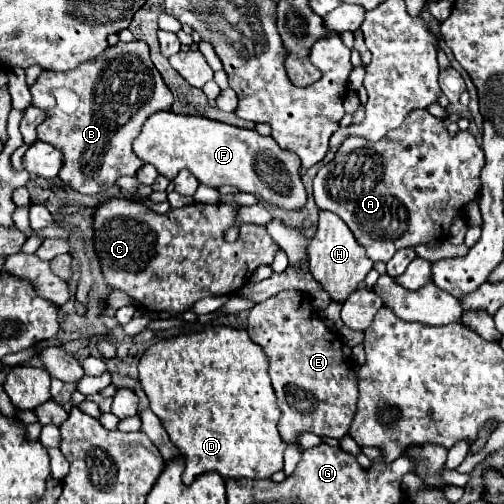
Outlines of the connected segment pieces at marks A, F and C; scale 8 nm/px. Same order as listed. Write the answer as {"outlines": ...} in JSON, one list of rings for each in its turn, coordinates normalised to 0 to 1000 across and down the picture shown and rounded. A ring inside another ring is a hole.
{"outlines":[[[[819,218],[792,254],[764,266],[752,282],[732,282],[712,270],[688,274],[665,302],[665,313],[633,333],[621,357],[621,393],[637,417],[653,417],[681,433],[712,484],[728,492],[728,508],[740,520],[768,520],[792,492],[891,468],[899,413],[923,413],[927,401],[950,389],[950,345],[958,325],[958,298],[931,262],[911,258],[903,270],[891,270],[871,234],[855,230],[847,218]]],[[[312,222],[284,246],[264,298],[288,325],[304,325],[312,341],[335,357],[343,357],[355,337],[371,333],[407,369],[466,369],[474,381],[494,381],[510,389],[514,401],[569,421],[609,405],[589,306],[558,298],[538,270],[518,270],[510,258],[466,254],[399,230]]],[[[220,389],[220,393],[200,397],[200,405],[188,409],[188,417],[185,417],[185,488],[188,488],[188,504],[192,504],[192,512],[200,520],[200,540],[204,540],[204,552],[212,560],[212,567],[224,571],[224,575],[244,575],[248,583],[256,583],[272,599],[272,611],[280,611],[288,619],[323,619],[323,615],[331,615],[339,623],[355,623],[355,619],[375,615],[399,591],[411,591],[411,587],[446,587],[446,583],[458,587],[462,579],[470,579],[474,571],[482,571],[494,560],[494,552],[498,552],[498,544],[502,544],[502,536],[510,528],[538,524],[542,520],[542,508],[546,508],[546,500],[554,492],[538,476],[538,468],[530,464],[526,448],[506,448],[506,444],[478,444],[470,480],[450,480],[446,476],[446,460],[462,448],[462,437],[470,429],[470,417],[474,417],[474,409],[458,409],[458,405],[399,405],[399,401],[383,401],[383,405],[367,409],[367,413],[339,413],[331,425],[312,425],[300,413],[280,409],[280,405],[268,405],[268,401],[248,397],[248,393]]]]}

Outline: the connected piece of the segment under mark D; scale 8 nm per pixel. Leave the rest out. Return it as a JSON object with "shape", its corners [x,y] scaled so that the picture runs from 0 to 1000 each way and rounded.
{"shape":[[[427,647],[391,663],[315,675],[288,694],[276,718],[276,758],[296,790],[300,813],[319,829],[343,881],[367,905],[367,960],[379,960],[387,944],[419,933],[431,933],[450,952],[538,948],[562,929],[565,881],[550,857],[558,817],[538,770],[530,726],[526,698],[494,671],[494,663],[458,647]]]}

